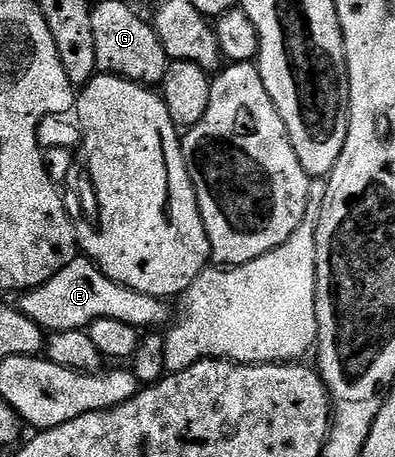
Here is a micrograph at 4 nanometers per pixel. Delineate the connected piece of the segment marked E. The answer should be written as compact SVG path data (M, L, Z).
M75 258L72 262L68 262L68 266L64 266L64 270L60 270L60 274L56 274L48 282L44 282L44 286L21 293L20 300L22 300L20 301L22 313L28 318L32 318L32 322L36 322L50 334L68 330L86 330L98 320L124 322L139 330L158 330L163 327L161 324L169 325L172 320L170 308L166 305L169 303L164 302L163 297L140 294L136 290L118 284L112 278L105 276L89 258Z

